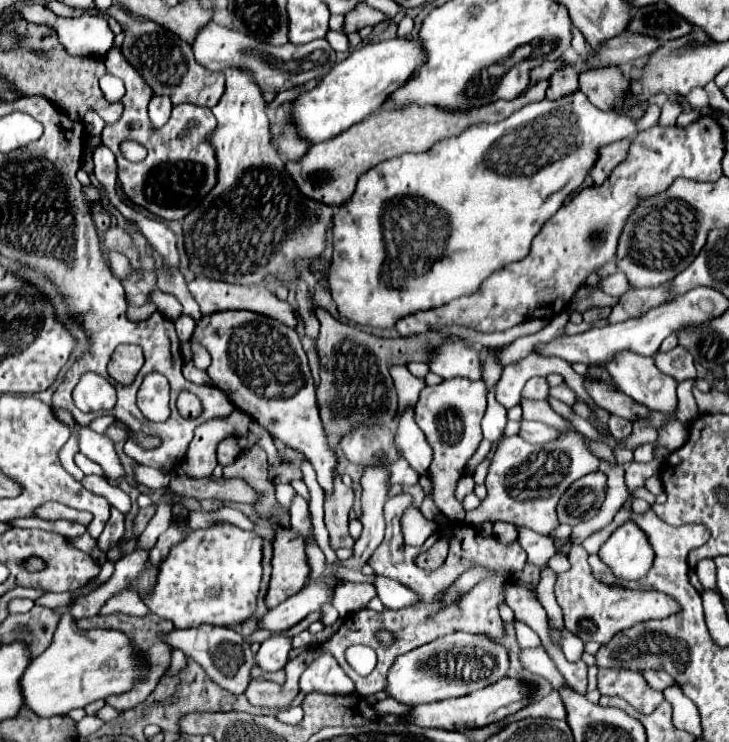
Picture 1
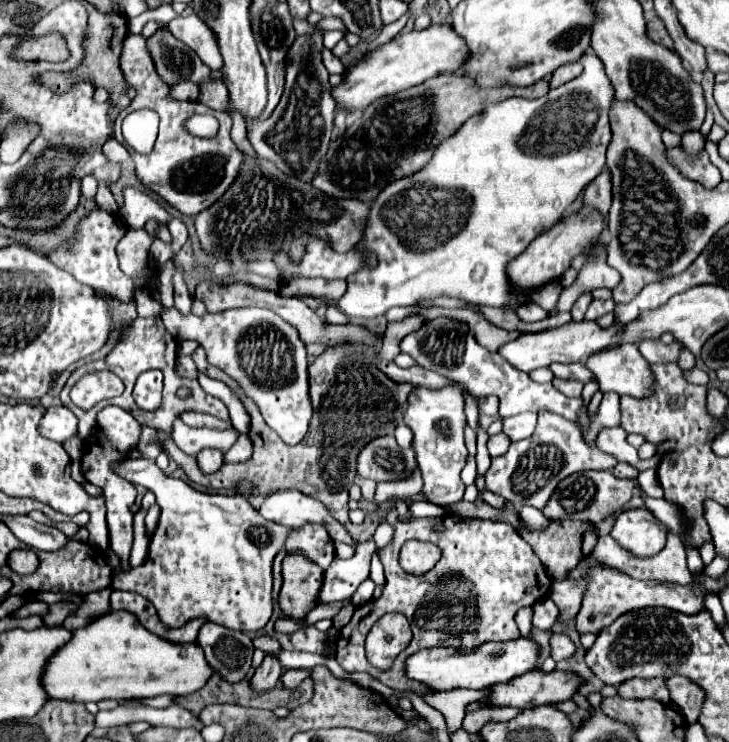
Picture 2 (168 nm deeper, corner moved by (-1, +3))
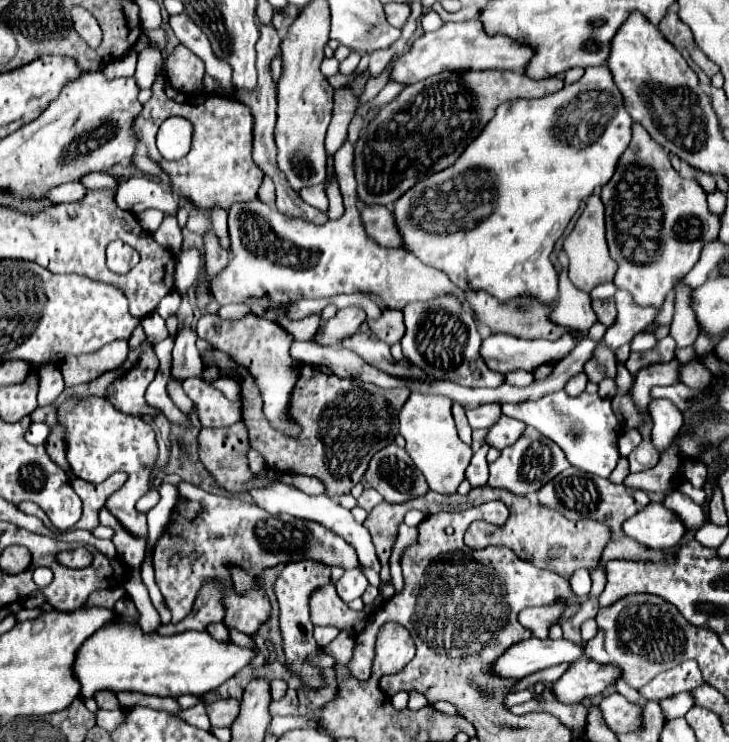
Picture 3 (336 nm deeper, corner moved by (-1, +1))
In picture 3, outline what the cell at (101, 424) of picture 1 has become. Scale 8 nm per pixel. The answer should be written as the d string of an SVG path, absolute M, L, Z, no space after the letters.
M89 396L85 400L65 400L57 408L57 420L65 428L65 456L77 478L109 478L111 472L117 470L129 474L127 484L123 484L123 488L109 498L109 510L131 534L147 538L147 516L139 512L135 504L143 494L151 490L151 472L159 454L153 428L143 418L123 414L107 398L99 396Z

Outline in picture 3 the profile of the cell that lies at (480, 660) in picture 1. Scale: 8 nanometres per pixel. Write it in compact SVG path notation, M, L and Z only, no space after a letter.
M529 638L527 642L517 642L495 662L495 674L499 676L513 676L513 678L523 678L529 676L537 670L557 666L557 664L573 664L575 660L583 658L583 646L585 644L575 644L571 640L539 640L539 638Z

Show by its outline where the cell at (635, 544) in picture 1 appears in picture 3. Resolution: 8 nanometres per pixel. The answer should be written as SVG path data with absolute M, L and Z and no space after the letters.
M651 502L623 522L623 532L647 548L669 550L681 544L687 530L673 510Z

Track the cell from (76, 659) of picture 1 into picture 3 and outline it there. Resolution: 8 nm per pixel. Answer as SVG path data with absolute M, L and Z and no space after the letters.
M131 598L117 600L115 610L123 614L123 622L103 626L99 634L93 634L79 648L79 658L75 658L75 676L79 678L83 698L95 696L97 690L133 690L171 698L183 694L203 696L219 688L251 660L249 648L241 648L231 640L215 640L207 630L187 630L175 636L143 634L139 622L131 622L131 618L139 618Z

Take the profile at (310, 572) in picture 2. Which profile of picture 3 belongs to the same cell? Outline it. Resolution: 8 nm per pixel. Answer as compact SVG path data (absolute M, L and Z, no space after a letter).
M333 584L323 586L319 594L311 596L311 620L317 626L335 626L339 630L363 630L367 624L367 614L349 608Z

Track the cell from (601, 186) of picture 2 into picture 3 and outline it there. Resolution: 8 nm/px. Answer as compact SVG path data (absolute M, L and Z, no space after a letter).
M593 196L591 200L587 200L587 208L579 216L573 232L563 242L563 250L569 256L569 280L573 282L575 288L579 288L583 292L591 292L595 286L613 280L613 276L617 272L617 264L613 262L613 258L609 256L609 250L607 250L603 202L599 196Z

